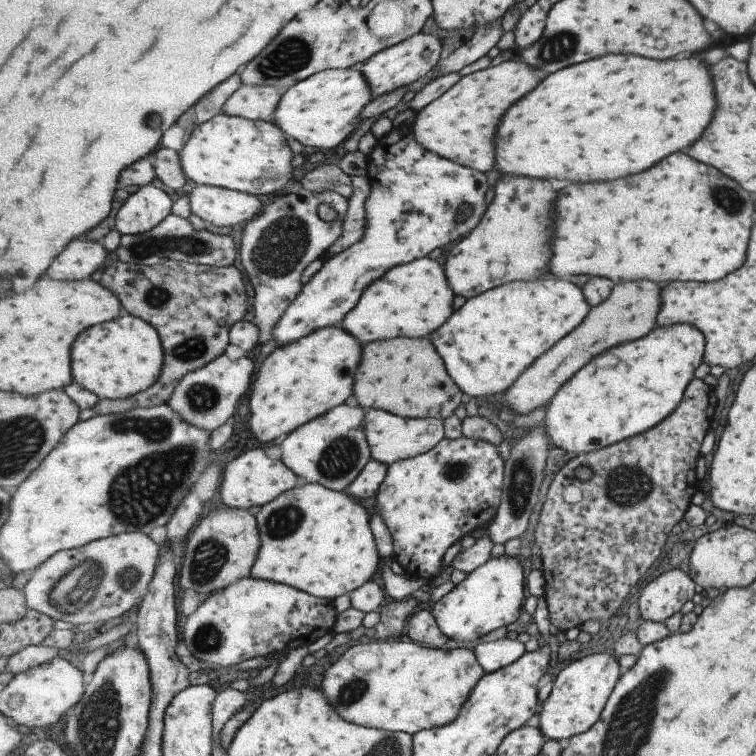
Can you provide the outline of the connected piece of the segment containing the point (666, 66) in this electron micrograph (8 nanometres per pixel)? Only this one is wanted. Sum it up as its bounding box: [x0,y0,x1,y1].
[495,54,713,182]

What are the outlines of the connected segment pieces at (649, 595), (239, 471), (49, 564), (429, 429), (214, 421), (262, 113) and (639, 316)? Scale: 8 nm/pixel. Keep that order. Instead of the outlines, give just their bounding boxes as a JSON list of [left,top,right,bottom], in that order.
[[638,569,697,623],[220,448,299,511],[25,532,163,626],[365,409,445,465],[168,354,253,430],[223,85,283,121],[502,280,663,414]]

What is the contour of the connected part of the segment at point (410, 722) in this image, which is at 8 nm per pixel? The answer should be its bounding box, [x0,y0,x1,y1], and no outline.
[321,640,485,735]

